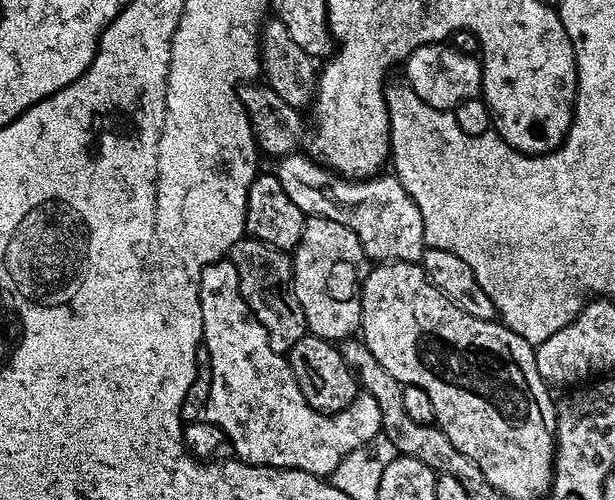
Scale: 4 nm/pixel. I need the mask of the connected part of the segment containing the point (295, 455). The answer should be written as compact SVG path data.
M228 257L203 269L199 281L199 305L203 313L203 350L209 355L211 365L211 397L203 417L227 433L233 454L241 462L254 463L256 467L290 467L292 471L329 477L347 453L382 434L379 405L370 395L358 393L347 409L334 415L320 415L307 405L303 393L299 393L299 381L295 381L295 373L291 373L288 358L271 349L263 325L259 325L247 301L243 301L243 293L239 293L239 273L235 273L235 265Z

